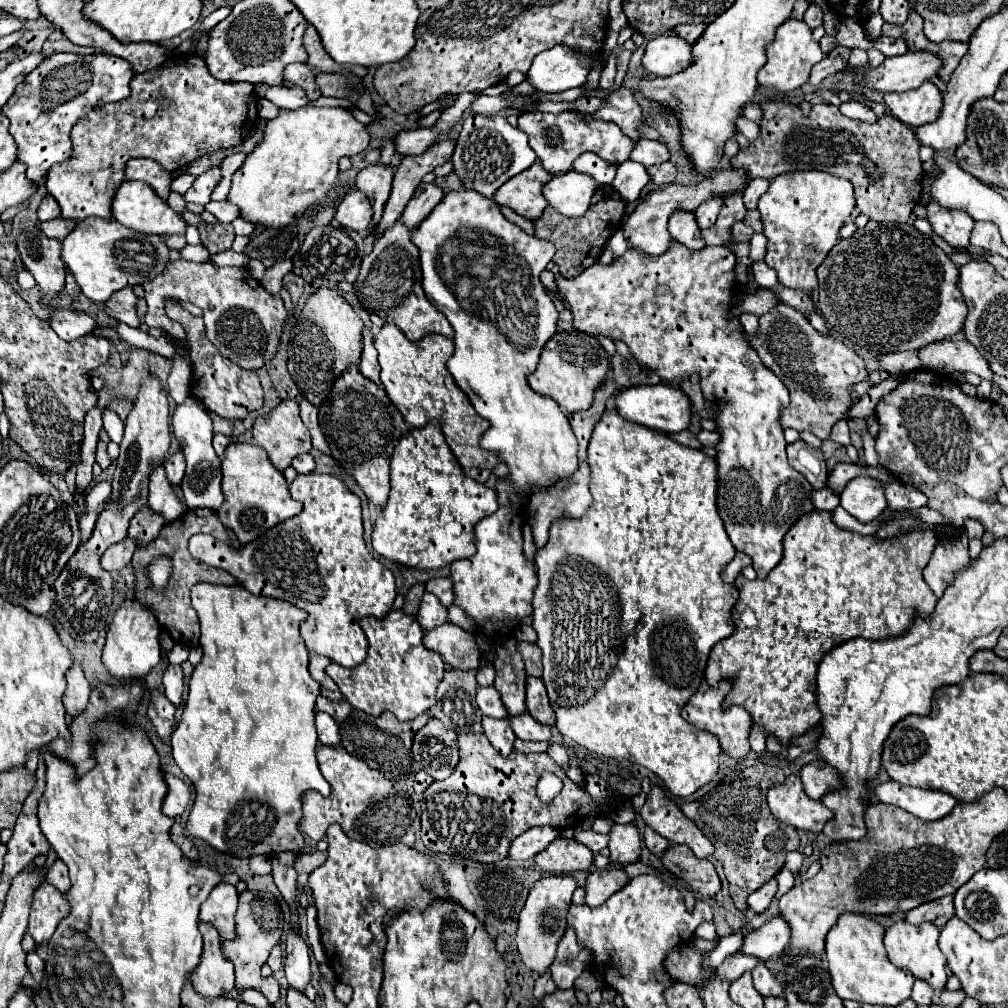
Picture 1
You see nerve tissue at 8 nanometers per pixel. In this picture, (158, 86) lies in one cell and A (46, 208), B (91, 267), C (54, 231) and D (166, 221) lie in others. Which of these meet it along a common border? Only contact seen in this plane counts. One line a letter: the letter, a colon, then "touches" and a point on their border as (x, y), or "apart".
A: touches (56, 201)
B: touches (95, 218)
C: touches (68, 219)
D: touches (113, 199)

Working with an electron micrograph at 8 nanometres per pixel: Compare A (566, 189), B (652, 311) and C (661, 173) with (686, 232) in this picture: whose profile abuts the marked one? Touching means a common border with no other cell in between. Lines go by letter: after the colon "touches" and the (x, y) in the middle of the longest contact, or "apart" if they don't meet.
A: apart
B: touches (686, 246)
C: apart

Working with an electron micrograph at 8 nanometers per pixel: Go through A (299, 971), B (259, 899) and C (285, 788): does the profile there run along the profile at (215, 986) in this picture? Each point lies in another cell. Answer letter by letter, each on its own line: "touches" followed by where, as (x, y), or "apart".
A: apart
B: touches (229, 960)
C: apart

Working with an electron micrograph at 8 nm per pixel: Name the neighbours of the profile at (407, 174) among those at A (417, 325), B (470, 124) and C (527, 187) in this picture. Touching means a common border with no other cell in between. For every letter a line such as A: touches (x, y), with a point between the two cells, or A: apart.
A: touches (388, 228)
B: touches (453, 151)
C: apart

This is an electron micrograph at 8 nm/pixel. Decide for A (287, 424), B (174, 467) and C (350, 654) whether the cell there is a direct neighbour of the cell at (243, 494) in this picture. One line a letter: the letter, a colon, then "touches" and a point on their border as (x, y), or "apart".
A: touches (267, 456)
B: apart
C: touches (281, 521)

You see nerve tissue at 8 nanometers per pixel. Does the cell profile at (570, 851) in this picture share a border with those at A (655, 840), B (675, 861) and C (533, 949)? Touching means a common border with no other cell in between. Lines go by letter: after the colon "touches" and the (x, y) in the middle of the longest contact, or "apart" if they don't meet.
A: apart
B: apart
C: touches (559, 874)

